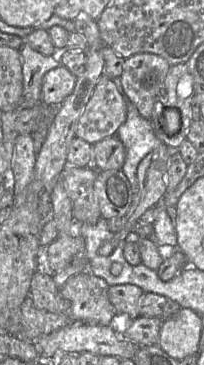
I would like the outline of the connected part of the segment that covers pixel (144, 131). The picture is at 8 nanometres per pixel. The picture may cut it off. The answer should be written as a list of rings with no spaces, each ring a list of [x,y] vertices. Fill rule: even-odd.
[[[119,92],[119,93],[121,94],[121,96],[122,96],[122,98],[123,98],[125,104],[126,104],[126,107],[127,107],[127,119],[126,119],[126,121],[119,127],[119,129],[117,130],[116,137],[120,139],[120,141],[123,143],[123,145],[124,145],[124,147],[125,147],[126,157],[125,157],[125,162],[124,162],[124,164],[123,164],[121,170],[122,170],[123,173],[126,175],[126,177],[127,177],[127,179],[128,179],[130,185],[131,185],[131,190],[132,190],[133,198],[134,198],[134,194],[136,194],[137,191],[138,191],[137,168],[138,168],[139,163],[141,162],[141,160],[142,160],[147,154],[149,154],[150,152],[152,152],[152,151],[155,150],[155,149],[158,149],[159,147],[161,147],[161,146],[164,145],[164,144],[163,144],[162,141],[160,141],[160,140],[158,139],[158,137],[155,135],[155,132],[154,132],[153,127],[152,127],[152,125],[151,125],[151,123],[150,123],[150,120],[147,120],[147,119],[143,118],[143,117],[140,115],[140,113],[139,113],[138,109],[136,108],[136,106],[135,106],[131,101],[128,101],[127,99],[124,99],[124,97],[123,97],[123,95],[122,95],[121,92]]]

